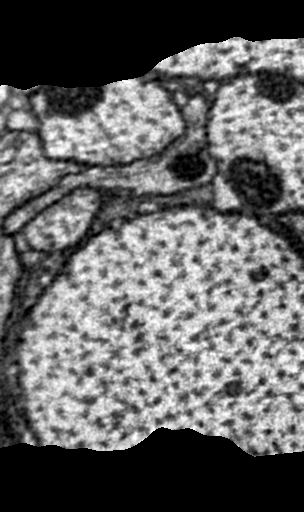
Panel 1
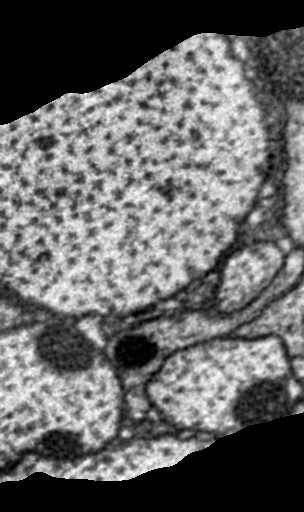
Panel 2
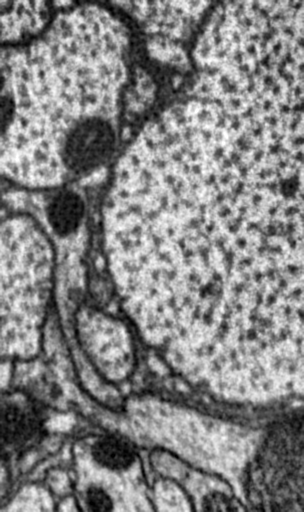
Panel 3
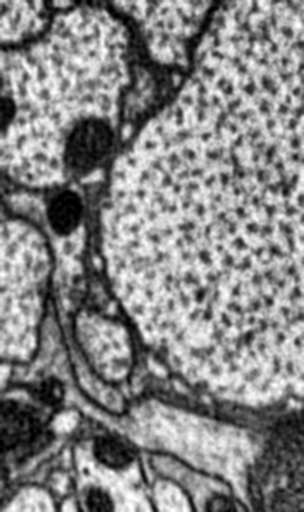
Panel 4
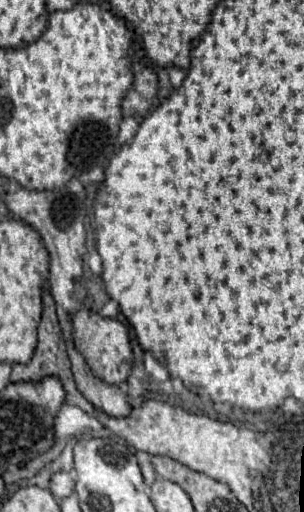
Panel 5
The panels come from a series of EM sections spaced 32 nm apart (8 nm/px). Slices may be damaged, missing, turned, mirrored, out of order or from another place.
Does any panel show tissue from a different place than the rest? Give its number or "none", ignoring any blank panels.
none

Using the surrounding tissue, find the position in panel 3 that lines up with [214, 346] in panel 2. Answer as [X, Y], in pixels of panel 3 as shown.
[48, 290]

